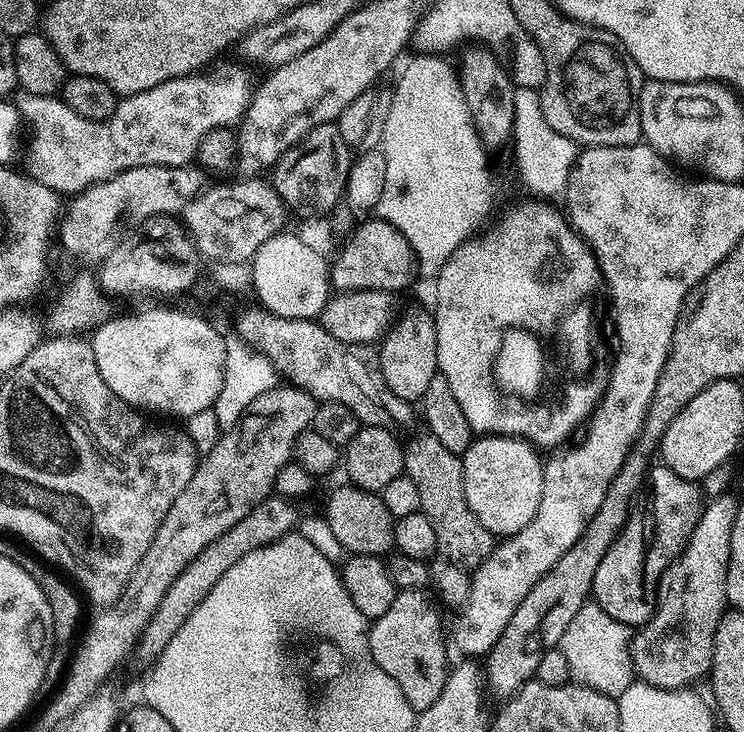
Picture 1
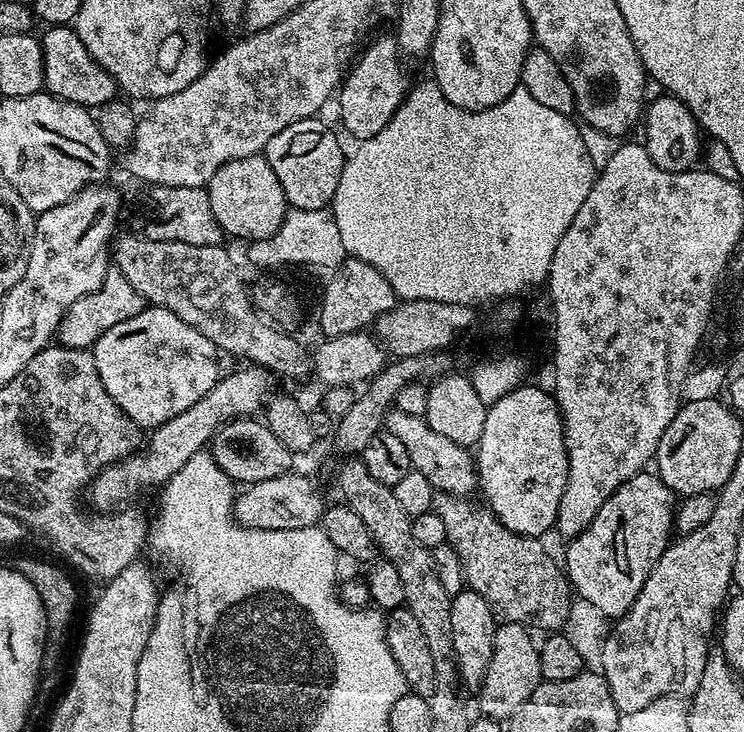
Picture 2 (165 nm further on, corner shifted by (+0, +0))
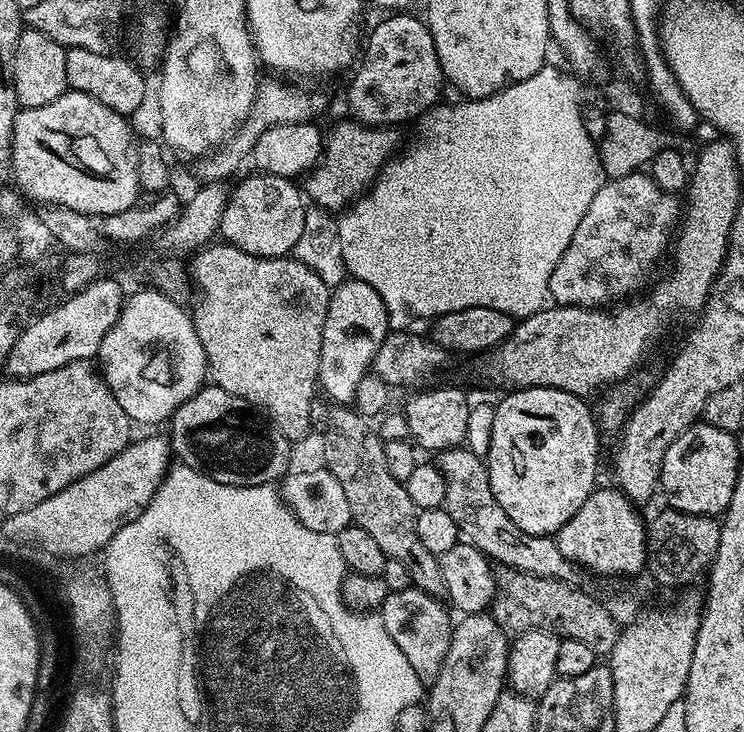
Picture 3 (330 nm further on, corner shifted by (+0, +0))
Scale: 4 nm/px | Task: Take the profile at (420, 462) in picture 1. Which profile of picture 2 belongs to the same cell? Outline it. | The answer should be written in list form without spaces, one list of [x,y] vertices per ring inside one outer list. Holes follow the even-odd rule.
[[[442,492],[434,505],[438,518],[446,525],[448,544],[458,554],[458,562],[462,562],[465,585],[482,594],[501,621],[523,624],[532,630],[563,629],[574,601],[574,589],[561,565],[556,565],[544,549],[545,541],[510,531],[491,508],[470,501],[468,496]]]

